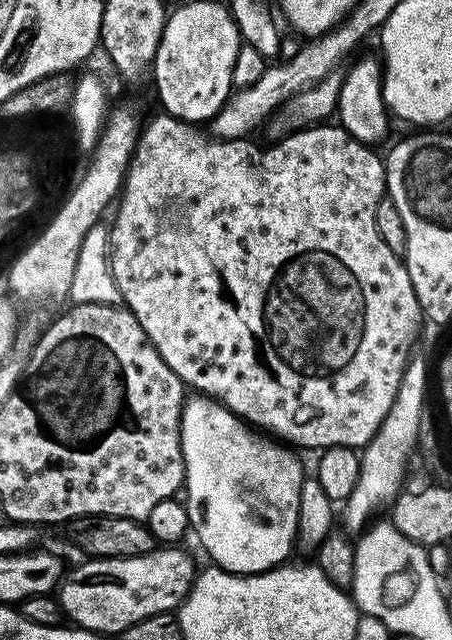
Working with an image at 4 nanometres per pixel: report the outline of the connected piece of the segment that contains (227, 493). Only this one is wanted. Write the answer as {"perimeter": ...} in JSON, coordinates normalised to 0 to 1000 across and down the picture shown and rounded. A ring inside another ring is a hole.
{"perimeter":[[[456,619],[423,620],[407,627],[405,653],[396,659],[420,827],[458,858],[465,877],[509,897],[575,897],[628,883],[662,833],[662,777],[675,736],[653,711],[659,708],[566,675],[493,630]]]}

